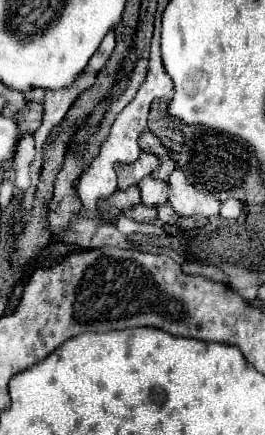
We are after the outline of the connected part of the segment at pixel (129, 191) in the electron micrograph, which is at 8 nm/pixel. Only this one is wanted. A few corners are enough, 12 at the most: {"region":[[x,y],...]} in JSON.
{"region":[[136,186],[116,190],[110,198],[100,200],[98,210],[126,210],[140,204]]}

